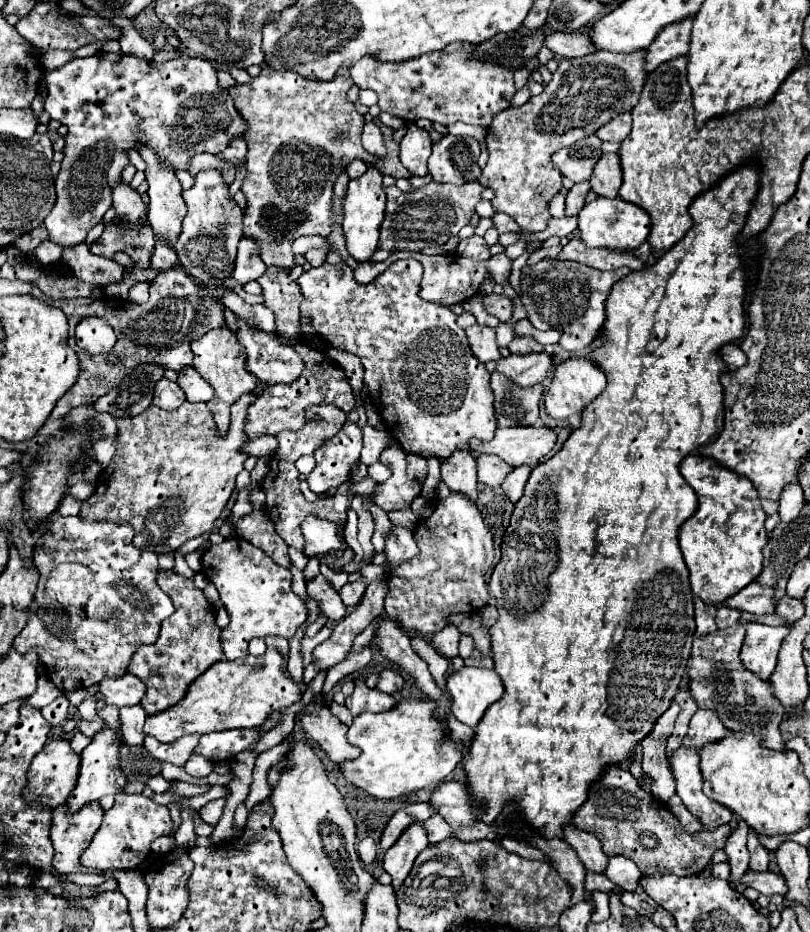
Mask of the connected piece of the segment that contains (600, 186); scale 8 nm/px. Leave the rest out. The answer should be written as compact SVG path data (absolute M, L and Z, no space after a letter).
M604 153L594 167L590 177L592 191L604 197L618 197L618 189L622 185L622 167L618 153Z

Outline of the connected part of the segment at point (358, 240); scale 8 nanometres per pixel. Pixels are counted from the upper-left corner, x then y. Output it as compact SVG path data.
M368 165L366 173L359 179L352 179L347 186L347 193L343 200L344 220L342 229L346 237L346 249L356 261L368 261L378 247L378 229L384 217L386 207L386 193L382 187L383 176L374 165Z

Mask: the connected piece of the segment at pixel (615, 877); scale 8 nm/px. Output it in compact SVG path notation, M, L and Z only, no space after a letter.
M612 855L608 859L604 873L614 885L620 885L624 891L634 891L640 877L642 877L636 863L630 861L628 857L620 857L620 855Z

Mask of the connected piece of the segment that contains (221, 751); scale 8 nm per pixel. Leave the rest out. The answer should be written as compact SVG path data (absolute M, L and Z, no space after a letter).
M228 729L206 733L200 737L200 743L194 749L194 753L200 753L210 761L216 761L216 757L234 759L234 755L252 745L258 739L258 735L260 733L256 729Z

